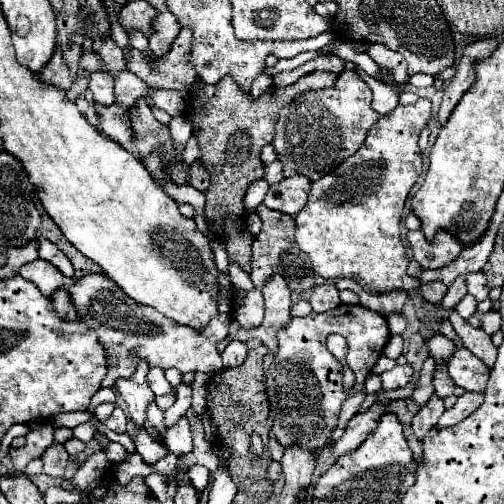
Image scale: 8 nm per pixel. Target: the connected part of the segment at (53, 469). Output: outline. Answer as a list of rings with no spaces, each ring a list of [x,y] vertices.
[[[54,443],[52,447],[48,447],[44,451],[44,455],[40,457],[44,463],[44,473],[52,475],[52,477],[62,477],[64,475],[64,467],[68,461],[68,453],[64,449],[64,445]]]

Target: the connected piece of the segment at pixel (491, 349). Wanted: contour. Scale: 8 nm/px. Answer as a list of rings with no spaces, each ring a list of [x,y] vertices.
[[[450,311],[450,321],[452,321],[456,333],[462,337],[464,347],[470,349],[478,359],[482,359],[486,367],[491,368],[492,365],[494,365],[494,361],[496,361],[496,351],[498,351],[498,349],[492,345],[490,335],[484,333],[482,329],[472,327],[472,325],[470,325],[466,319],[462,319],[456,311]]]

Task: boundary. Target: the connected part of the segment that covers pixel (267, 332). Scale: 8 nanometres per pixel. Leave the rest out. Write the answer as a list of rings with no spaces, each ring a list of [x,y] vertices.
[[[272,275],[268,279],[268,283],[264,285],[262,295],[266,301],[264,321],[254,331],[242,331],[244,333],[242,337],[260,337],[264,341],[264,345],[268,347],[268,353],[272,355],[278,347],[278,341],[276,341],[278,329],[286,327],[288,321],[292,319],[292,315],[290,315],[290,305],[292,305],[290,289],[288,289],[282,275]]]

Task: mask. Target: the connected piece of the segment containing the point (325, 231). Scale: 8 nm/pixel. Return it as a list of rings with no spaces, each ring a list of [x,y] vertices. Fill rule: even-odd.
[[[430,99],[398,105],[370,129],[358,153],[342,161],[336,171],[312,181],[308,203],[296,215],[296,243],[310,255],[316,275],[352,277],[378,295],[396,289],[412,291],[420,285],[420,279],[406,273],[408,255],[400,227],[408,193],[418,181],[418,171],[422,173],[418,135],[430,117]]]

